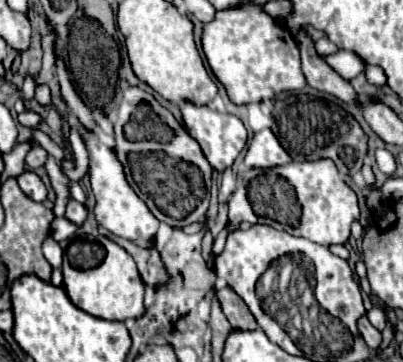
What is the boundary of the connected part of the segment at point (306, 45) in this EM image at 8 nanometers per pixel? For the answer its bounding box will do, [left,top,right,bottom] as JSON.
[294,29,358,103]

